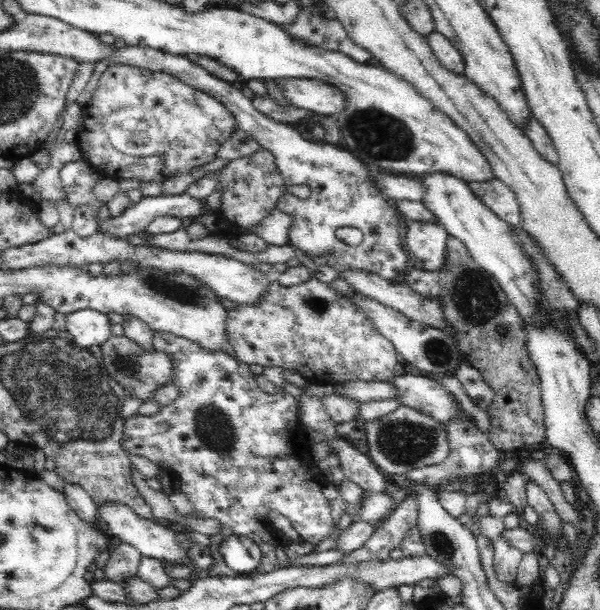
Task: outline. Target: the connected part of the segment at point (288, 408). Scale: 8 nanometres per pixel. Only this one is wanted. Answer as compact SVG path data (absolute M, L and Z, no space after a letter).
M152 333L152 345L155 351L169 353L173 361L173 384L178 388L178 397L172 404L161 407L150 417L138 415L126 418L123 424L122 449L140 457L146 457L156 466L168 467L170 475L180 485L182 493L192 504L192 509L200 519L216 519L222 529L216 535L210 535L213 564L204 576L238 576L230 569L222 555L220 545L226 537L245 536L252 539L260 548L260 565L250 574L267 574L280 567L277 560L275 528L269 519L270 511L288 518L304 542L317 545L333 533L330 501L322 493L323 483L313 472L316 464L310 454L311 442L306 427L298 420L296 400L288 392L279 391L270 395L264 393L257 384L250 368L232 354L225 351L208 351L201 345L176 337L171 333Z

